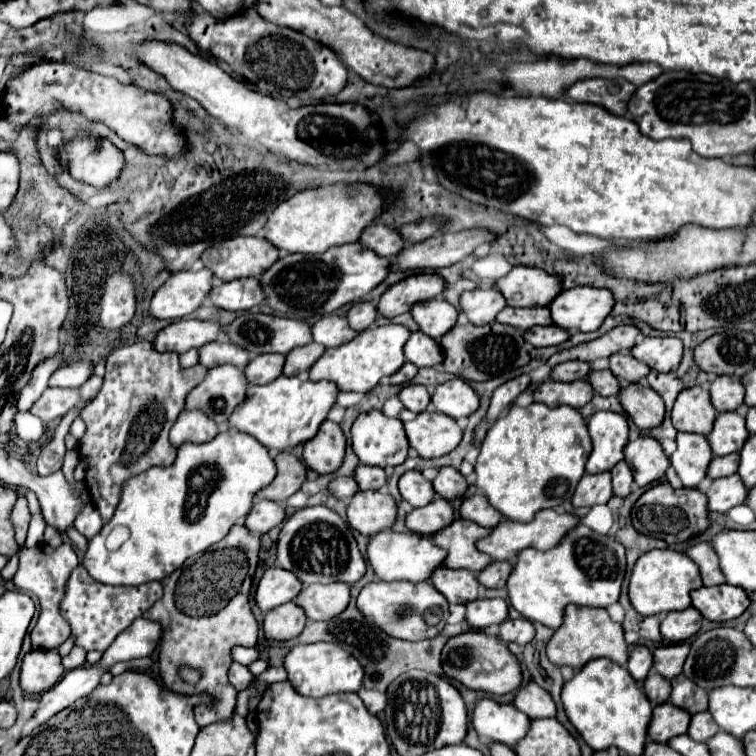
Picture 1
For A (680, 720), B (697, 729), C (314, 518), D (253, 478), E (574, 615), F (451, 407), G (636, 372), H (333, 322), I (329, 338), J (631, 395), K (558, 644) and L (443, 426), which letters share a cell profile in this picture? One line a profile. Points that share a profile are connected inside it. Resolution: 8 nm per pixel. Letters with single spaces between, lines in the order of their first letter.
A
B
C
D
E K
F
G
H I
J
L

